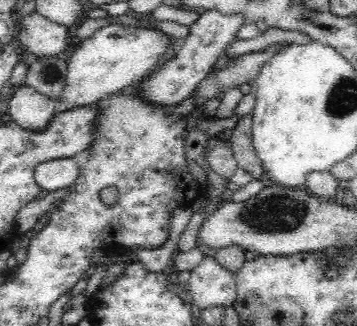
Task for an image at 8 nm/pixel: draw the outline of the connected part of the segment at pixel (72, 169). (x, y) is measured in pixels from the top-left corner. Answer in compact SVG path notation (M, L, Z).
M71 158L52 160L35 167L35 180L45 192L69 188L78 179L77 163Z

